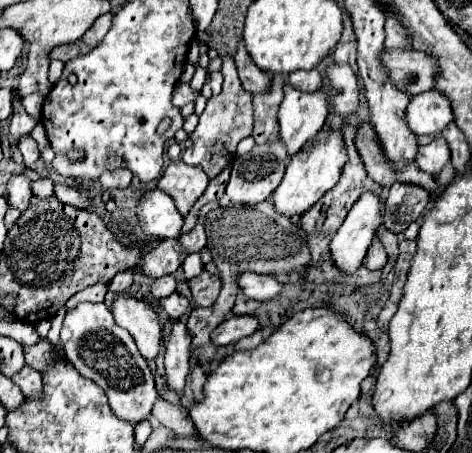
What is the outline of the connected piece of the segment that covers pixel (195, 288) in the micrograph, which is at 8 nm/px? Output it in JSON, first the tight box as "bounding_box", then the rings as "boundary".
{"bounding_box":[188,269,220,307],"boundary":[[[206,269],[198,277],[188,279],[188,285],[192,291],[192,299],[198,307],[214,305],[218,293],[220,293],[220,277],[208,273]]]}

